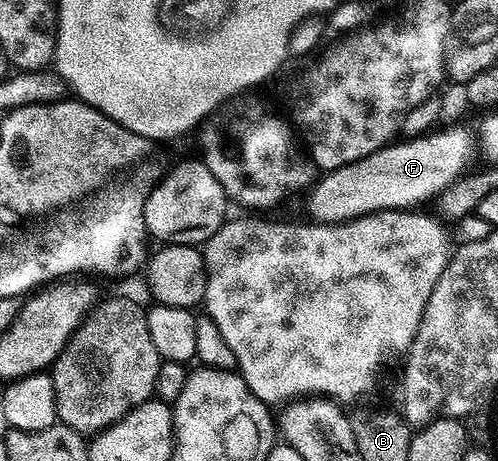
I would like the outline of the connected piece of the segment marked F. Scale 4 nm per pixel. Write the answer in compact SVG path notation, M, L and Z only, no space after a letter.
M454 127L448 131L438 130L431 130L419 139L391 142L376 153L368 153L368 157L360 157L360 161L352 161L340 169L325 172L309 188L309 218L320 223L346 223L350 219L358 219L361 215L371 215L377 211L405 211L417 208L422 205L418 203L426 203L429 199L431 202L452 180L459 178L467 170L470 147L472 151L471 132L469 135L462 127Z

